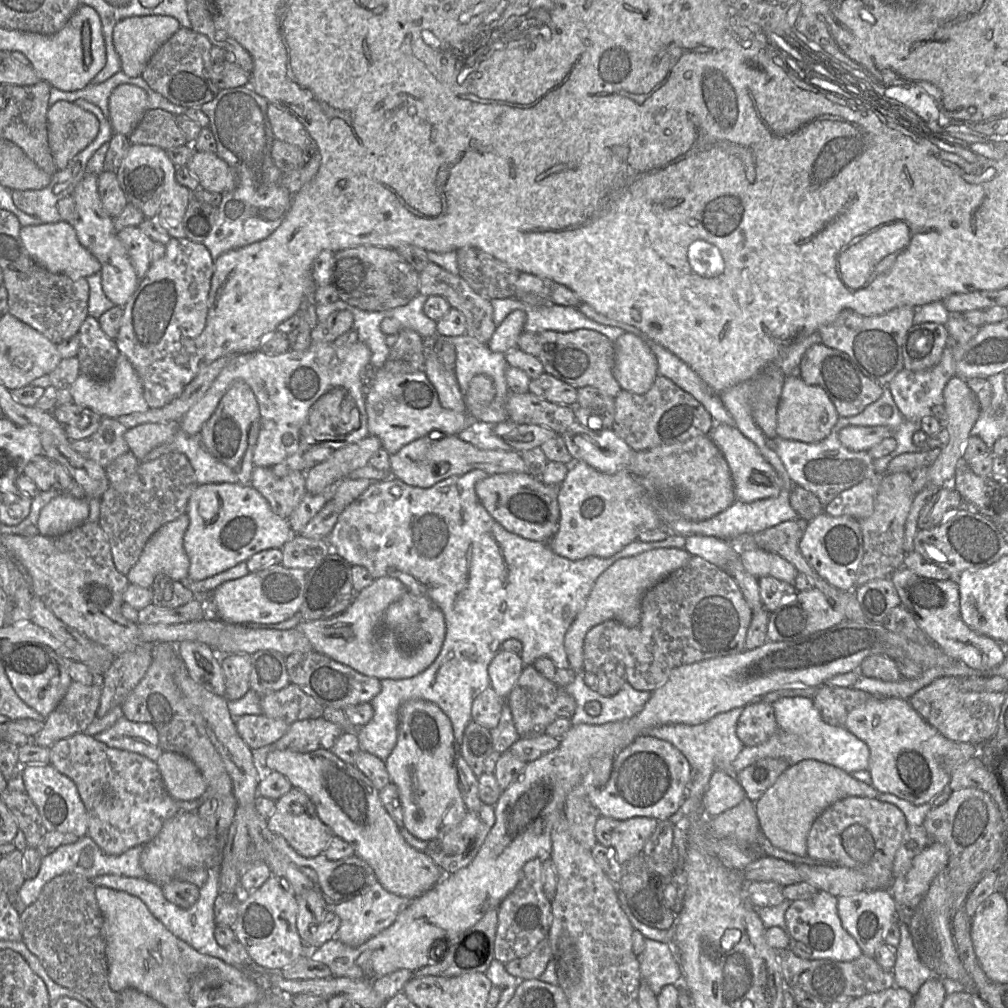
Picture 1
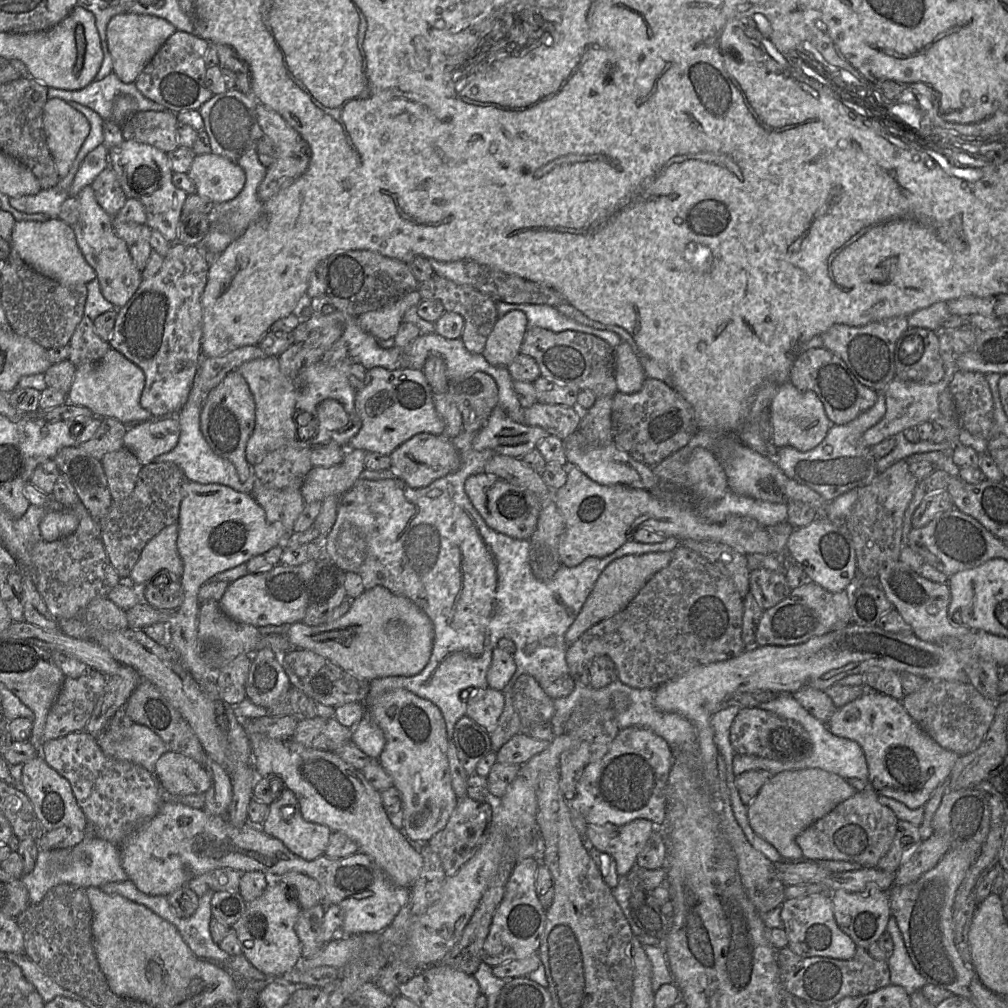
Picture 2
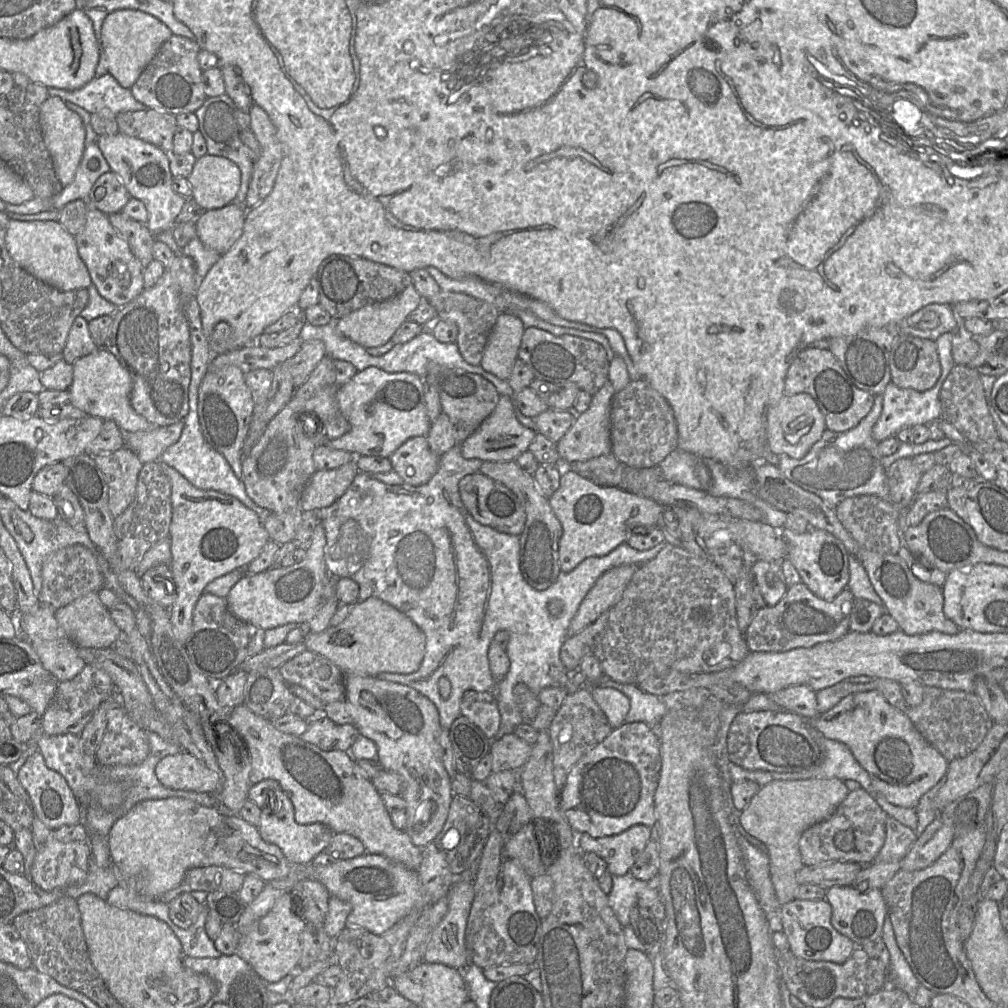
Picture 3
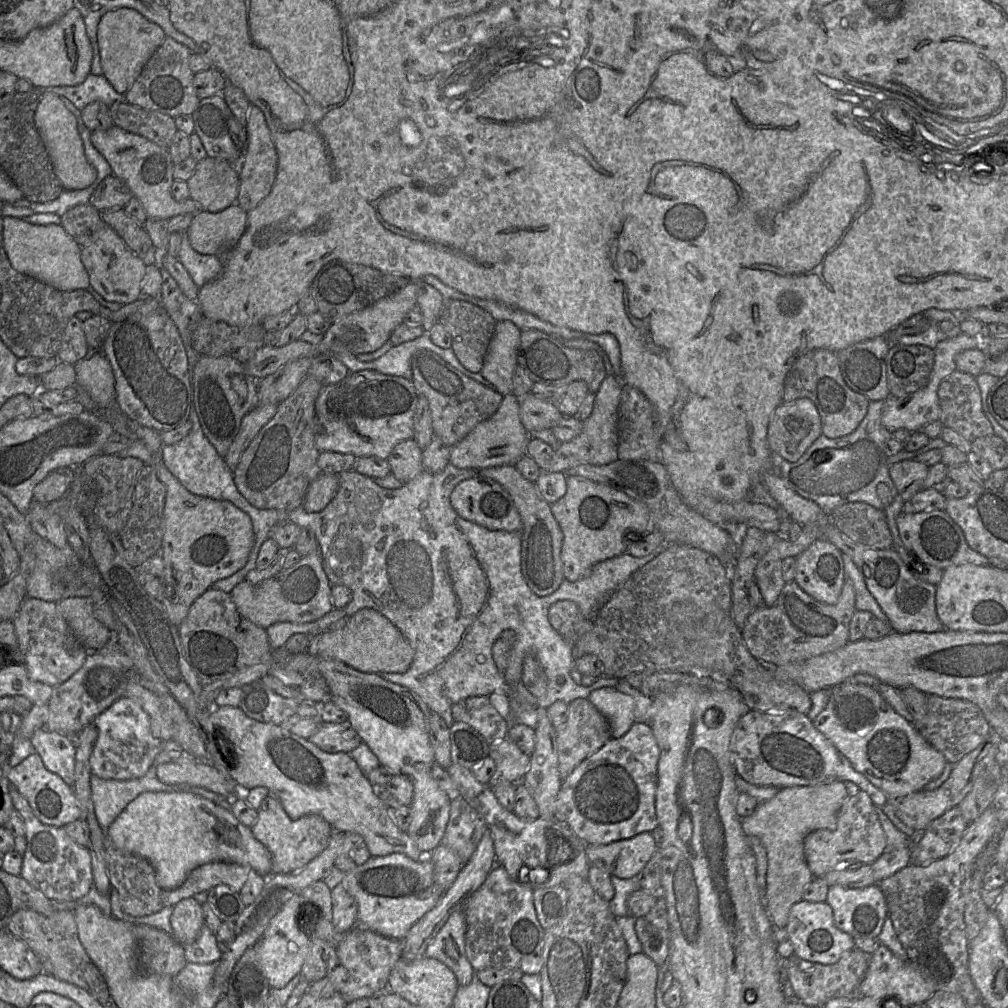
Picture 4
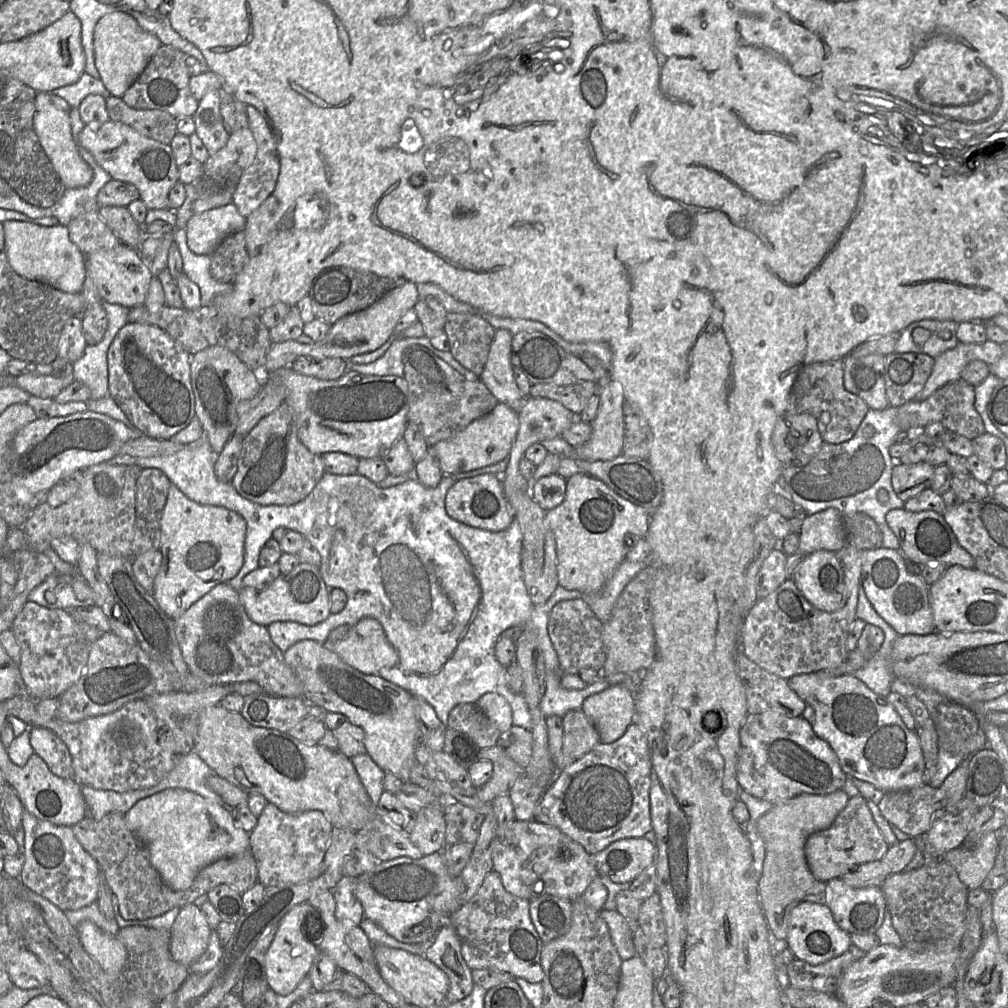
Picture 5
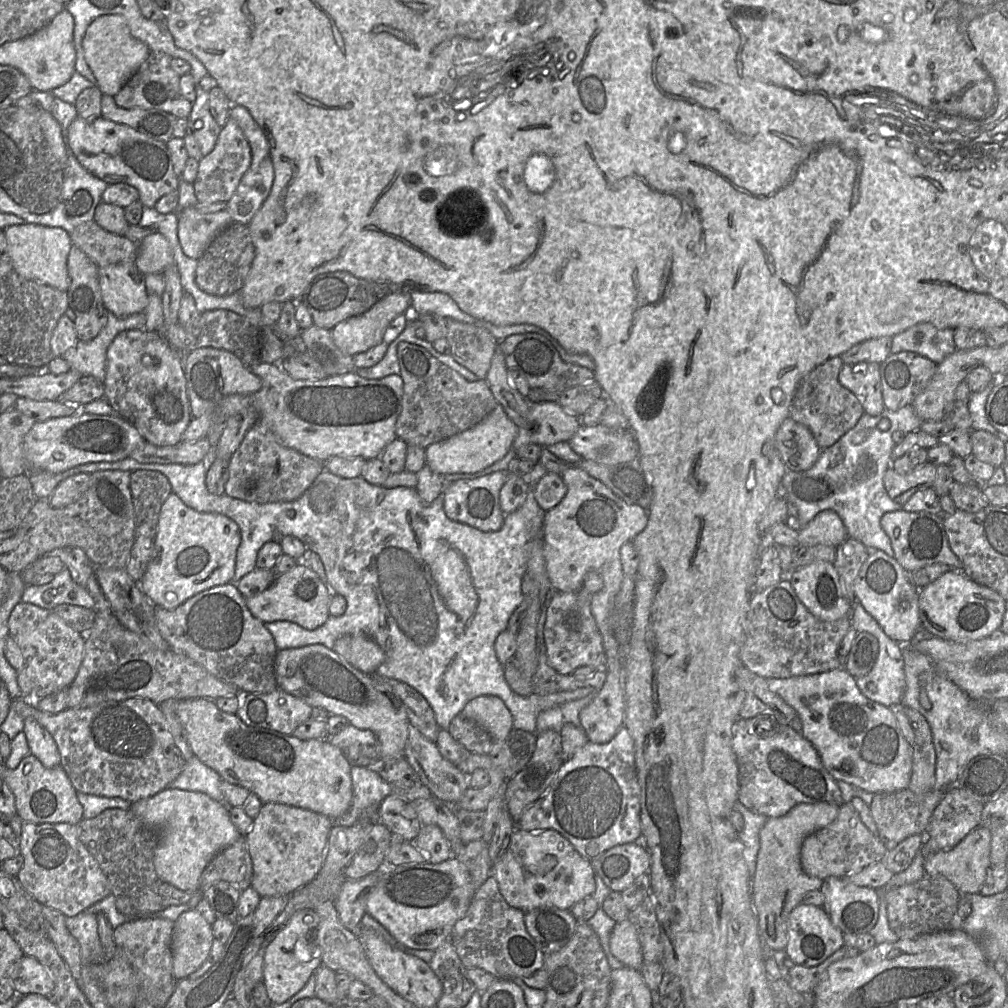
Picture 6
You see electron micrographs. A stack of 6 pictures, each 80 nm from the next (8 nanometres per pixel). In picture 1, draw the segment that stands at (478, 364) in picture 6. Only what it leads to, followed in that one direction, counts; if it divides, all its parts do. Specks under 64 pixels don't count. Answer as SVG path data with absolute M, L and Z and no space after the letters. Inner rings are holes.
M429 261L419 273L419 293L425 296L442 296L452 308L458 309L466 318L466 334L487 344L496 330L494 323L494 310L491 301L476 293L471 286L460 276L454 275L437 264Z

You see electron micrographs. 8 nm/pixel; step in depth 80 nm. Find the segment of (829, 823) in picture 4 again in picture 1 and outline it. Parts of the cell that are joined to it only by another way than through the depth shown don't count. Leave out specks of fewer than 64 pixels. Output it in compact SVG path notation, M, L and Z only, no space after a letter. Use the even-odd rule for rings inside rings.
M803 760L790 765L755 802L760 828L770 843L788 853L807 855L807 836L814 821L838 800L855 796L876 798L879 792L871 785L855 779L835 766L817 761Z

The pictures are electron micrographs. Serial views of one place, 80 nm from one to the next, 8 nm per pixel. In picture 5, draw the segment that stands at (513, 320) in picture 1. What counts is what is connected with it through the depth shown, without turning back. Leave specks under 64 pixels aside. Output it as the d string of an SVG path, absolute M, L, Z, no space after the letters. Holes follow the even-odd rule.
M497 329L491 344L488 359L480 375L481 381L498 402L519 411L525 398L513 377L511 345L513 334L506 329Z

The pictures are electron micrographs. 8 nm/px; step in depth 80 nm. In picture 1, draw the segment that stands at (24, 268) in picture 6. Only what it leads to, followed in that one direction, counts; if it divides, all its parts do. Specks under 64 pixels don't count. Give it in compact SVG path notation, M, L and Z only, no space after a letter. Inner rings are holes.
M66 221L22 226L20 238L29 255L49 272L64 274L72 280L87 278L101 270L99 261L79 242L72 225Z

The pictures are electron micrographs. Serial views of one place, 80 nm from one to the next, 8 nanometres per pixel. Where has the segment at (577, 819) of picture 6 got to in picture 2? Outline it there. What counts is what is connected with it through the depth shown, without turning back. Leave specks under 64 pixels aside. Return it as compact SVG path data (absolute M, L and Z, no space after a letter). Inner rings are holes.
M620 729L607 753L584 767L576 784L572 807L580 812L587 824L620 826L635 819L647 819L654 825L661 825L666 815L664 789L674 753L666 740L649 729Z

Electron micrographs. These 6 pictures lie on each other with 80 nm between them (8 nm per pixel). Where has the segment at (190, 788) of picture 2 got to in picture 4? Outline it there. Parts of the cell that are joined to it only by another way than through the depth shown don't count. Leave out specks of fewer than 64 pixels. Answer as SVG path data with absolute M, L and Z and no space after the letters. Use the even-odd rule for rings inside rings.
M182 755L175 762L159 764L156 769L159 781L165 784L189 784L205 788L223 797L241 796L236 784L226 779L211 763L198 761L191 755Z

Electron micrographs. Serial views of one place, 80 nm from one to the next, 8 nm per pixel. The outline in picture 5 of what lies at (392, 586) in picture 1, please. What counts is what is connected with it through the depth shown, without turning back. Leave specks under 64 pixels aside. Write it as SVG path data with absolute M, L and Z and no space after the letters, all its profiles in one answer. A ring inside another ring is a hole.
M363 618L349 628L342 640L323 644L340 659L366 675L378 675L382 668L392 668L399 662L396 649L388 641L381 623Z

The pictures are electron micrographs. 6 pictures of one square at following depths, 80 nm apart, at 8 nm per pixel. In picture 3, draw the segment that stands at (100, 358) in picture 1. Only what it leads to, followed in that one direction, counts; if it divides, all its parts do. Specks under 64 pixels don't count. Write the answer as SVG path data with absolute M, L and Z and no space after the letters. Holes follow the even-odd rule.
M79 315L71 326L65 347L62 350L64 360L69 364L73 364L76 360L98 349L91 337L88 323Z

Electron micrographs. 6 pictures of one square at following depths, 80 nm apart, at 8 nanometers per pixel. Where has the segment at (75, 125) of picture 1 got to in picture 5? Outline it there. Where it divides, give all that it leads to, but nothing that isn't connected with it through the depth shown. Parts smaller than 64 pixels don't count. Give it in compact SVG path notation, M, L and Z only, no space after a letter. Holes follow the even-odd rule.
M37 92L35 105L34 130L64 187L70 189L88 186L93 179L93 170L82 158L78 144L73 139L69 113L57 108L47 92Z

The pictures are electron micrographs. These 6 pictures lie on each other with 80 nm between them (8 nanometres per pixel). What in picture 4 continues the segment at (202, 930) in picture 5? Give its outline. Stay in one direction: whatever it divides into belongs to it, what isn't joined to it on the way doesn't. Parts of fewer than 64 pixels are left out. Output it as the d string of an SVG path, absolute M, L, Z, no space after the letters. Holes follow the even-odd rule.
M186 898L173 906L170 916L171 935L181 945L194 942L204 926L202 906L193 898Z

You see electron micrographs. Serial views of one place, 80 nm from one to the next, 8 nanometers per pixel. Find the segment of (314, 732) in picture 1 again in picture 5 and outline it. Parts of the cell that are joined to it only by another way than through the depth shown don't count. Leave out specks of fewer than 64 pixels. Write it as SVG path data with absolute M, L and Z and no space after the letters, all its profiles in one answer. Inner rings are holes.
M346 720L334 730L327 729L318 744L352 759L357 755L366 753L364 738L363 729Z

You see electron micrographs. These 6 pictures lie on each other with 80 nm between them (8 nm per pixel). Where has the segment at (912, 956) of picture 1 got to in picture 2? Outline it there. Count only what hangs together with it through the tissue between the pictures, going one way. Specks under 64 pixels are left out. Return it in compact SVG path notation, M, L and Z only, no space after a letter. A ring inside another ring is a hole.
M893 916L888 921L886 932L890 934L894 944L893 951L887 960L890 971L890 985L903 987L907 994L911 996L916 991L921 990L927 982L913 965L897 921Z

